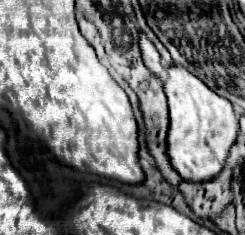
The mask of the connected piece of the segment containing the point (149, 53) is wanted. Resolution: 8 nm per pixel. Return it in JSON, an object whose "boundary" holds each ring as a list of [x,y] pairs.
{"boundary":[[[138,28],[138,36],[140,36],[140,52],[142,52],[142,60],[144,60],[144,66],[154,74],[158,76],[160,80],[164,80],[164,68],[160,64],[160,52],[156,50],[156,46],[148,40],[148,36]]]}

